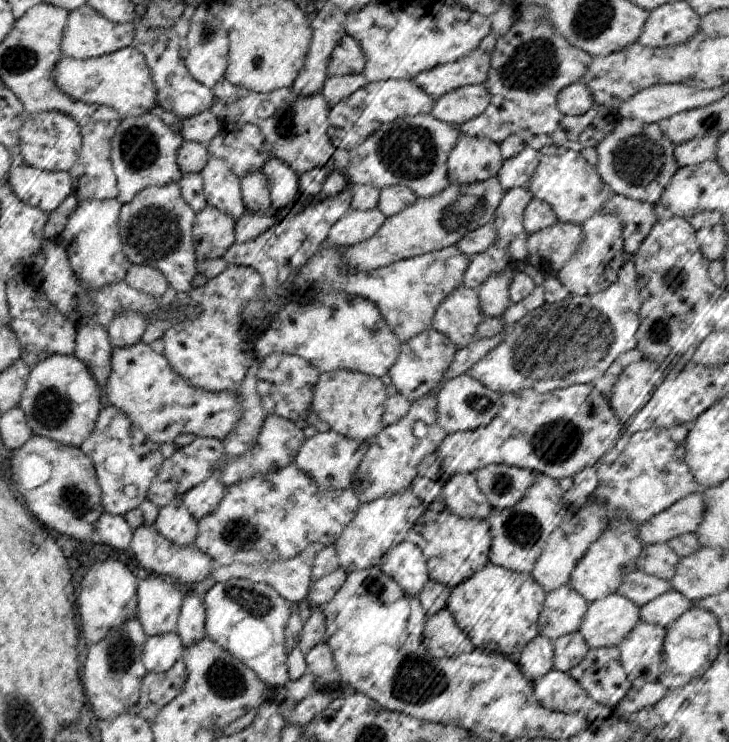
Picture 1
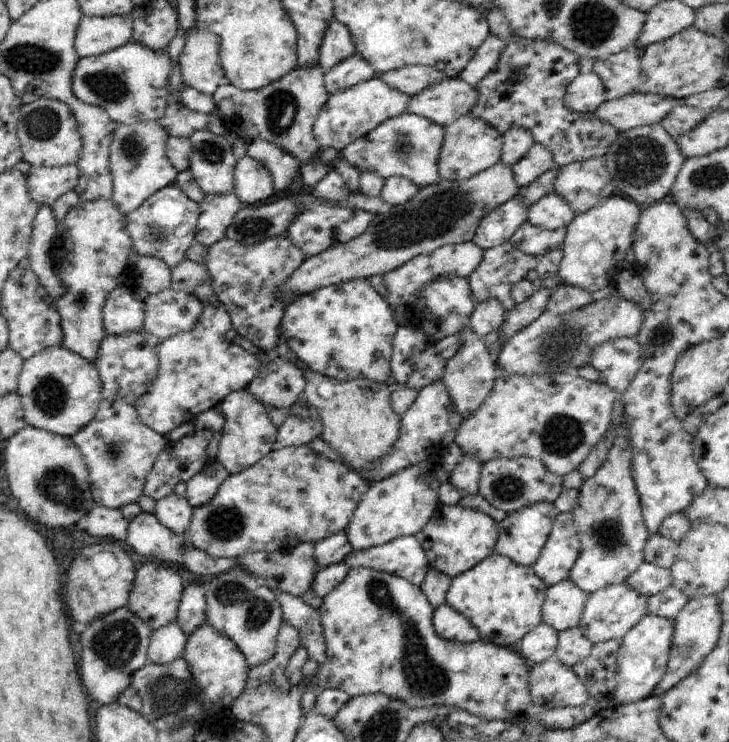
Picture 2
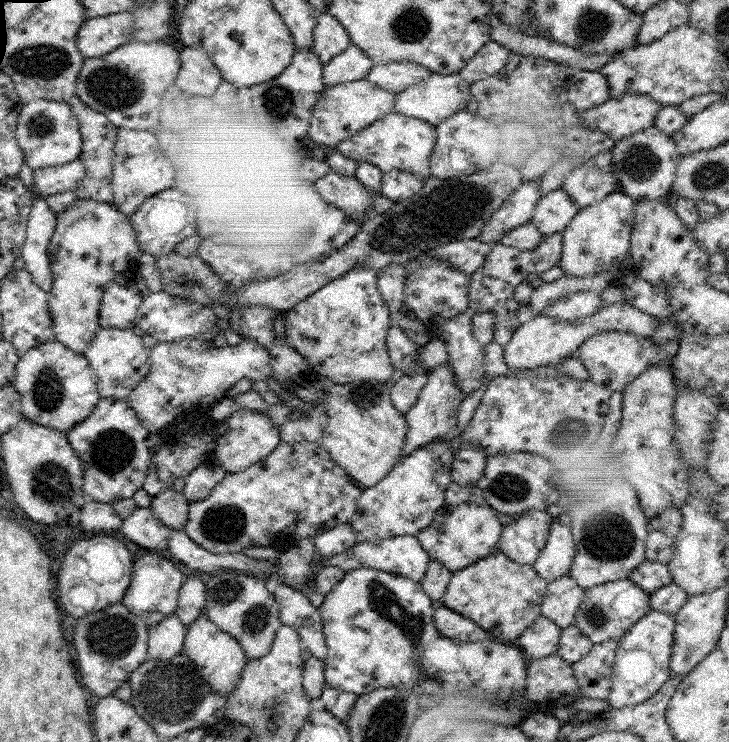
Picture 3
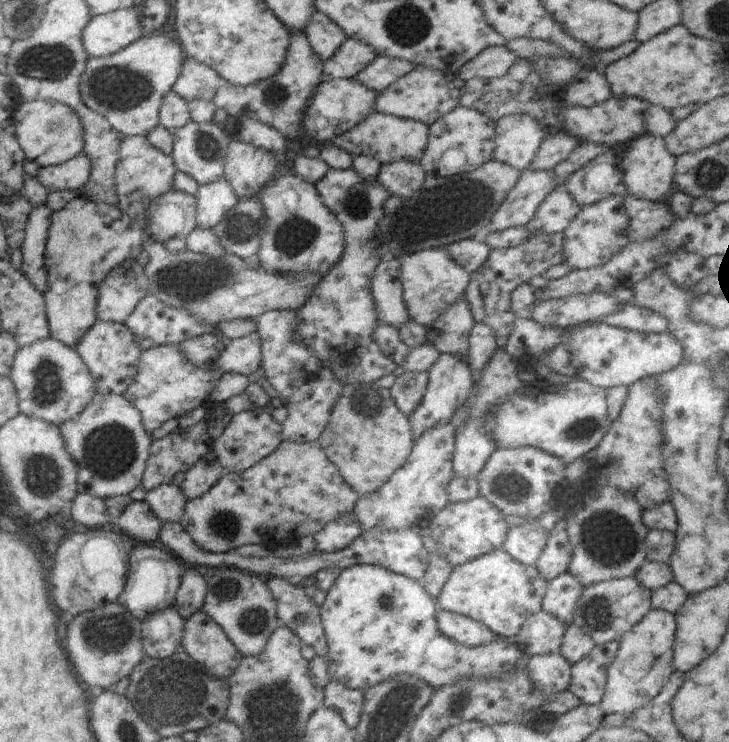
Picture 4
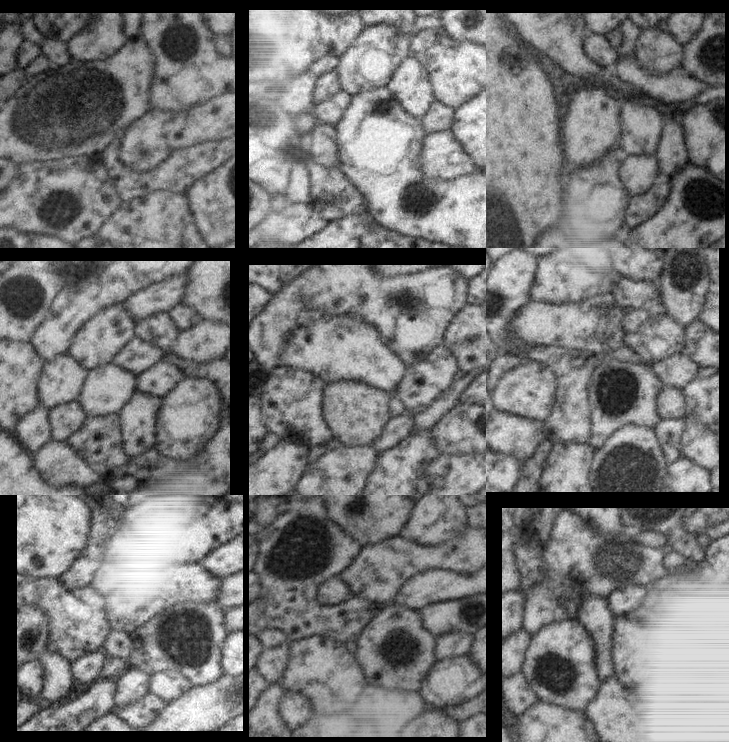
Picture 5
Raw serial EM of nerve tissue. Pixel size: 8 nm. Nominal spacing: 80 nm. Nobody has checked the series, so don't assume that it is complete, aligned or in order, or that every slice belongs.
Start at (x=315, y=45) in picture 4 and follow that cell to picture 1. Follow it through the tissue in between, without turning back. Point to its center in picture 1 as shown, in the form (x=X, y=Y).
(x=346, y=59)

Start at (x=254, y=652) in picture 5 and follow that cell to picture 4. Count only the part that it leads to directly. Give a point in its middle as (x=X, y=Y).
(x=462, y=141)

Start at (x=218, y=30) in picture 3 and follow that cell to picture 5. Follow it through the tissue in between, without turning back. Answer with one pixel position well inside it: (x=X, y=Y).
(x=47, y=529)

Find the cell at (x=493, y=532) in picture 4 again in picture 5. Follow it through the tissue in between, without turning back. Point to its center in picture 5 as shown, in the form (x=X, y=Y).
(x=458, y=71)

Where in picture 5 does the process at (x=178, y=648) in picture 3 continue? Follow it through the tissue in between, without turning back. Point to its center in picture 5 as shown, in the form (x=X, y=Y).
(x=637, y=174)

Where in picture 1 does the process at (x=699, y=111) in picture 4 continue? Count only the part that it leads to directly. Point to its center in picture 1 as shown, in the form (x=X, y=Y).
(x=691, y=153)

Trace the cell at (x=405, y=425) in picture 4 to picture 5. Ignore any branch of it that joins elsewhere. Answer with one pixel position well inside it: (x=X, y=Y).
(x=355, y=413)

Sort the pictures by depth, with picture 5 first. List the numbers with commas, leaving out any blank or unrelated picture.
5, 1, 2, 3, 4

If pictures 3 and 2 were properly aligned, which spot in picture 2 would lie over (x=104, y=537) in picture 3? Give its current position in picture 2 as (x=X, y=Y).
(x=104, y=537)

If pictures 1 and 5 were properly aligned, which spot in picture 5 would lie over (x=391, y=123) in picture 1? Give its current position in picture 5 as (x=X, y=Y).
(x=165, y=607)

